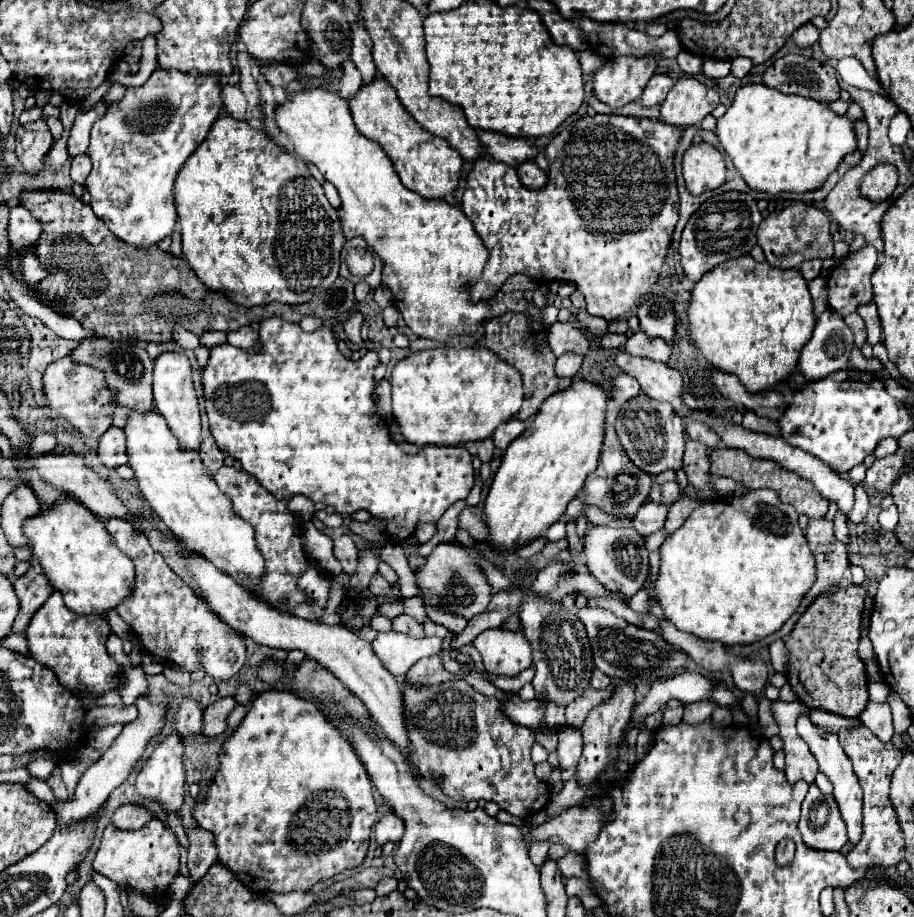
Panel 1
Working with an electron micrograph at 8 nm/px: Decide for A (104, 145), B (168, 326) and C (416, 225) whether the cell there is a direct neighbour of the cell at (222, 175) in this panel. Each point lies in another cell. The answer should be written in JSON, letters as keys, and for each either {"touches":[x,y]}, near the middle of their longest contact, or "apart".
{"A":{"touches":[181,166]},"B":{"touches":[254,305]},"C":{"touches":[341,225]}}

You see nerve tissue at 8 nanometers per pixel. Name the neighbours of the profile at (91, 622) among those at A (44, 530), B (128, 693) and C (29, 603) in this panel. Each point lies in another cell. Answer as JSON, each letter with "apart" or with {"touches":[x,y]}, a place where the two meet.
{"A":{"touches":[72,609]},"B":{"touches":[120,680]},"C":{"touches":[37,610]}}

